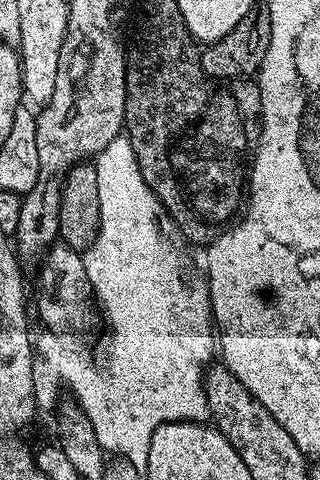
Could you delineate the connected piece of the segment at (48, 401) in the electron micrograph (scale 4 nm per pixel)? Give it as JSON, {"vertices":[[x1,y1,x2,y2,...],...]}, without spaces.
{"vertices":[[122,136,120,138,116,138,115,140,111,140,111,144,107,144,107,148,103,148,103,152,101,154,96,155,95,165,97,168,97,179,99,180,99,232,95,236,95,240,93,241,92,246,89,247,88,250,84,251,83,257,85,259,85,267,87,268,87,280,89,281,89,289,91,291,92,297,95,299,96,305,99,307,101,305,101,310,105,313,105,322,109,325,109,330,111,334,111,340,107,341,105,344,105,351,101,354,101,362,97,362,97,358,93,355,93,350,88,346,87,343,81,339,81,336,78,336,73,332,41,332,45,334,36,335,35,338,35,361,33,363,33,379,35,380,35,396,37,397,37,405,38,407,45,408,45,406,53,406,57,402,57,397,61,394,61,386,66,386,67,389,70,390,71,393,74,394,76,405,81,407,81,410,87,416,87,420,91,424,91,428,95,432,95,440,99,440,99,444,108,452,110,455,125,458,127,461,134,464,144,464,147,460,147,456,149,455,149,438,156,431,157,426,163,422,179,422,182,420,188,420,191,422,200,422,204,423,206,421,205,417,201,414,201,397,203,400,207,400,207,396,205,395,205,387,203,385,205,381,205,372,207,367,214,361,215,358,215,323,213,321,213,305,209,302,209,292,208,289,202,288,201,290,197,286,189,286,189,282,185,279,185,274,181,271,181,254,179,251,173,247,173,242,168,238,167,235,164,234,163,231,157,227,157,210,159,214,159,203,157,198,153,195,153,189,148,186,147,183,144,182,143,176,140,175,139,172,139,164,135,160,135,148,131,148,131,140,128,136]]}

